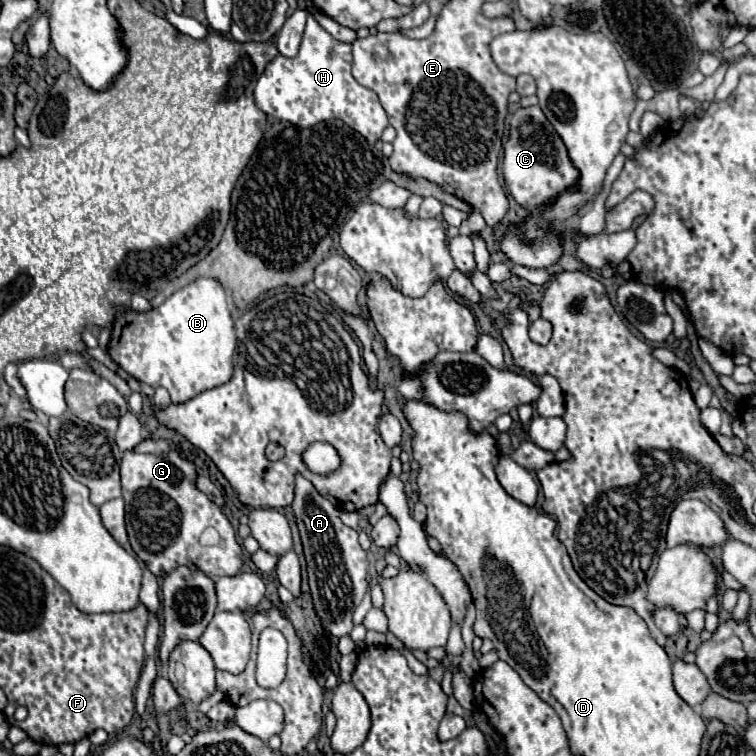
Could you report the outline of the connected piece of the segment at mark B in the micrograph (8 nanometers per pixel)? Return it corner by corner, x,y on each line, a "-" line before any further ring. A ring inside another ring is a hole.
201,277
147,313
133,309
119,313
113,321
107,353
137,381
151,387
165,387
173,403
185,403
233,377
235,345
237,339
225,289
219,281

